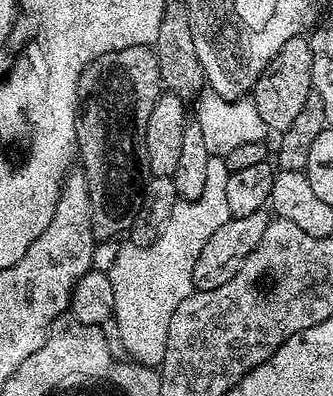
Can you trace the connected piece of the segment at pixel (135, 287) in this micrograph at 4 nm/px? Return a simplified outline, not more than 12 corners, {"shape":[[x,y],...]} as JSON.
{"shape":[[229,172],[177,200],[150,247],[106,269],[125,354],[158,367],[206,239],[233,216]]}

